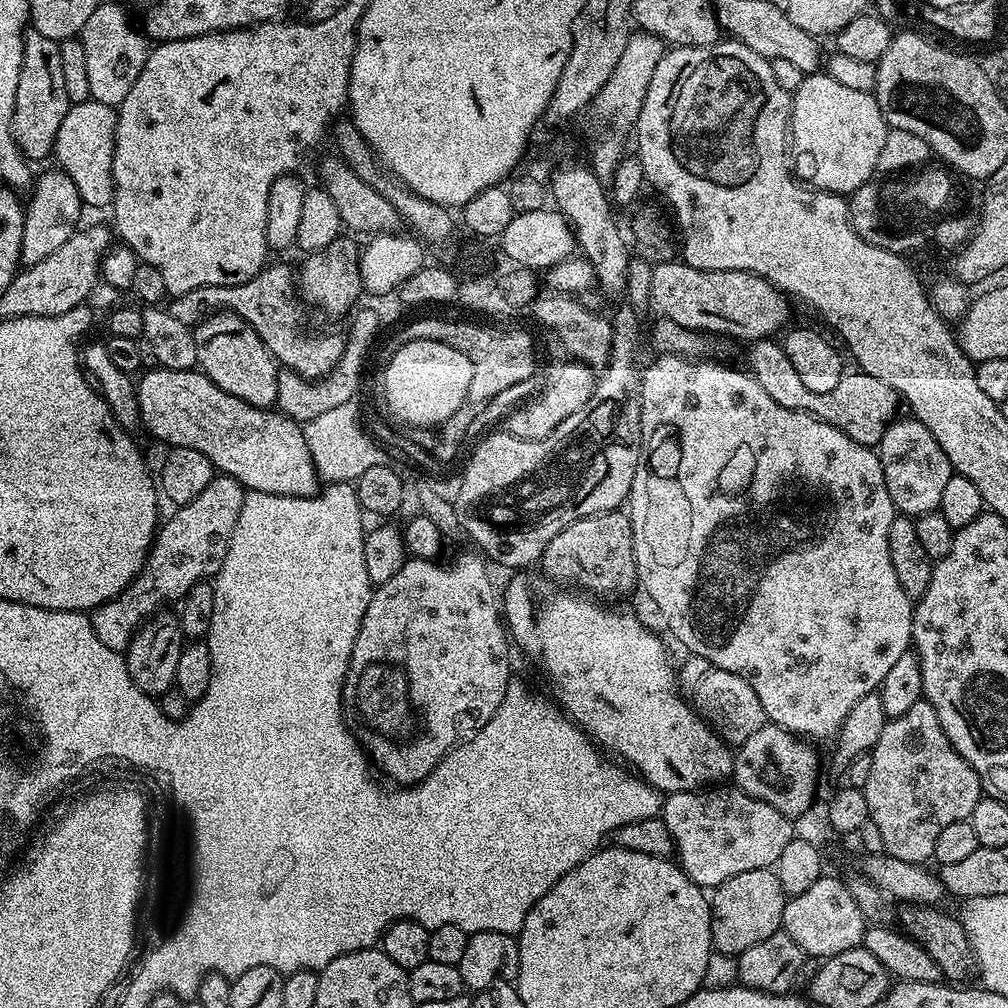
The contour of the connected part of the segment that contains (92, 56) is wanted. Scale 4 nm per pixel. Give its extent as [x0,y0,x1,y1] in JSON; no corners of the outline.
[78,2,150,106]

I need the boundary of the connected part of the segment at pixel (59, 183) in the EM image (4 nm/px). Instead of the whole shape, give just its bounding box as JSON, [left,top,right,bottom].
[20,168,82,265]

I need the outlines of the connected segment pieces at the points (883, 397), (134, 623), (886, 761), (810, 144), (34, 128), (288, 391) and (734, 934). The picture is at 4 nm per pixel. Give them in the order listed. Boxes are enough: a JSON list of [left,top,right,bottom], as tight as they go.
[[747,339,902,446],[91,475,245,654],[862,699,982,865],[790,70,889,197],[12,31,69,162],[275,308,380,422],[711,868,784,957]]

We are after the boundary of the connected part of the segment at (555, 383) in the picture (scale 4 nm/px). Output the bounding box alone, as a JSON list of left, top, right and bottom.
[507,358,598,440]

